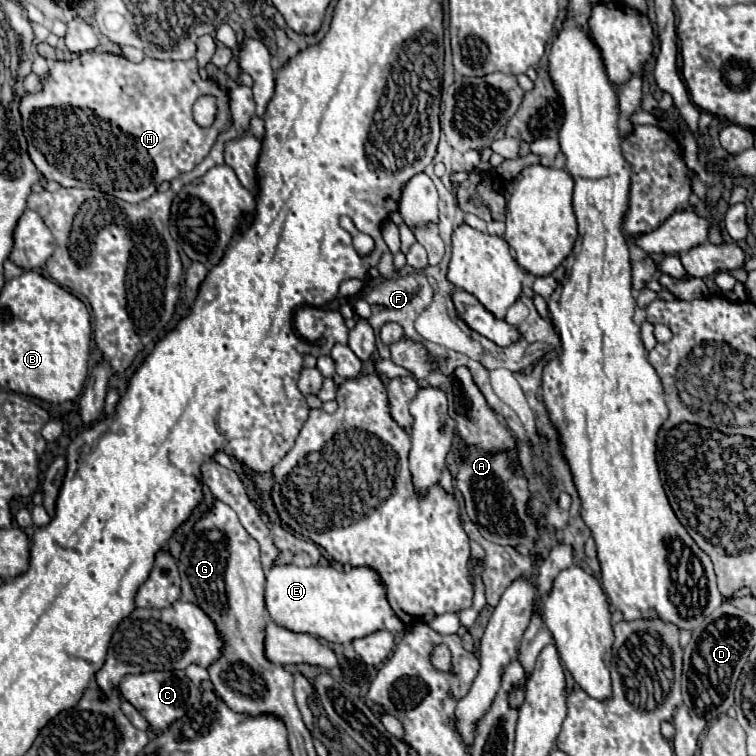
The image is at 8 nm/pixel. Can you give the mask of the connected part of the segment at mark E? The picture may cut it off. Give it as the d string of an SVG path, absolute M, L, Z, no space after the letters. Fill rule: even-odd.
M273 565L267 571L265 605L269 597L269 615L273 623L293 633L309 633L329 643L351 643L353 639L387 629L399 635L403 625L385 599L385 587L369 567L357 567L349 573L333 567L297 567Z

